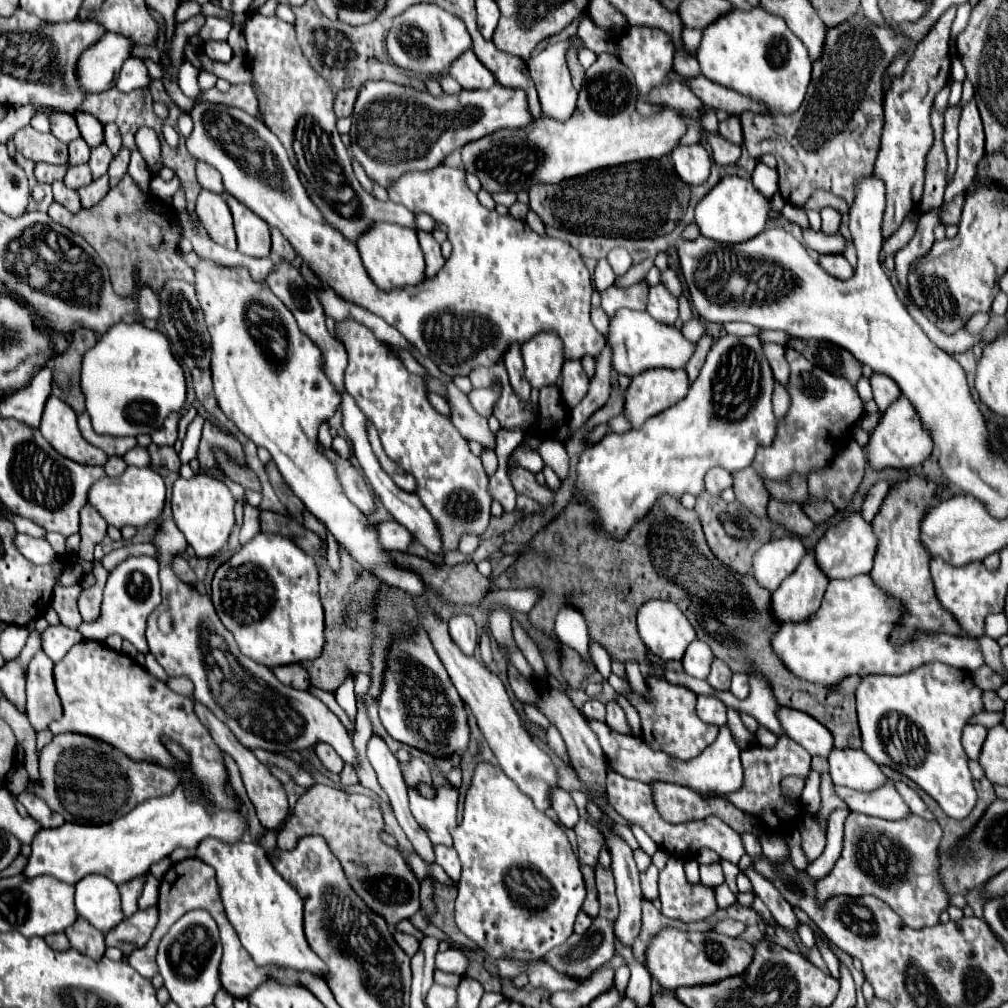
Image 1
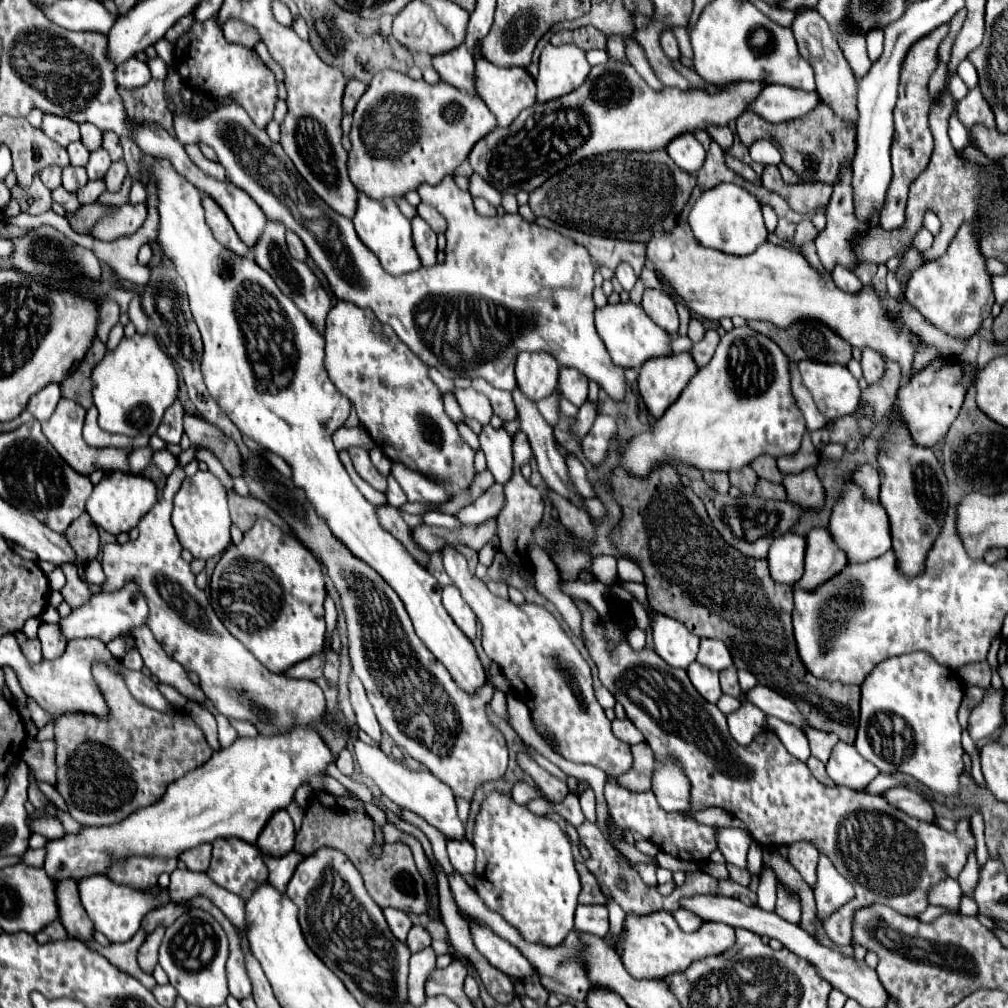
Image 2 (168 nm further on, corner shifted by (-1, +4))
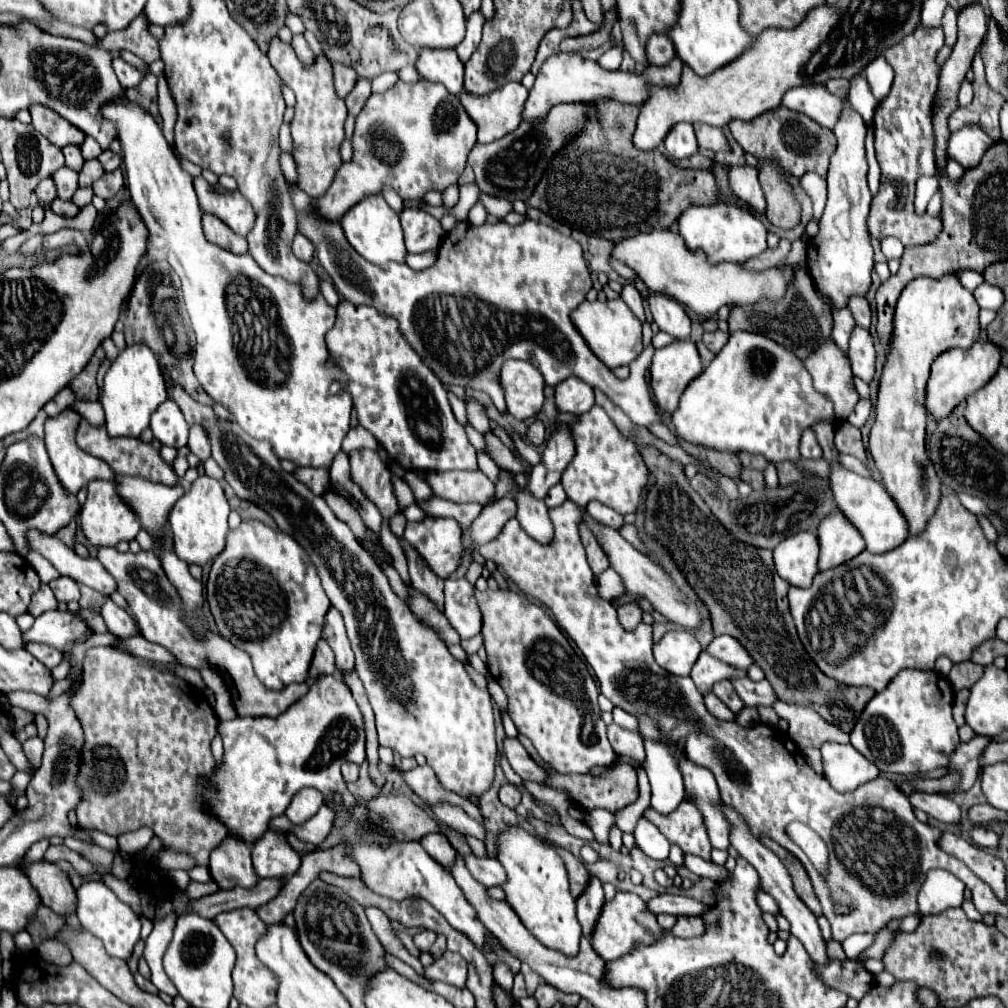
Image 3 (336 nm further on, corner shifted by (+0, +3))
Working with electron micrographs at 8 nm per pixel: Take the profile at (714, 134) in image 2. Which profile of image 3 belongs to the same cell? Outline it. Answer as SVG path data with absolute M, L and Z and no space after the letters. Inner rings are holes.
M694 124L694 132L698 138L700 148L708 148L714 152L732 152L732 146L728 144L722 128L714 128L710 124Z

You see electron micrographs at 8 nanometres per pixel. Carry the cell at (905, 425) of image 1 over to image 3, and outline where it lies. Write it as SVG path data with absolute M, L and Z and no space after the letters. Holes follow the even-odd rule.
M976 342L968 350L952 348L940 354L932 364L930 378L926 384L926 412L934 416L934 420L946 418L950 410L954 410L962 400L968 398L968 394L980 390L992 378L998 366L1000 366L1000 348L992 342Z

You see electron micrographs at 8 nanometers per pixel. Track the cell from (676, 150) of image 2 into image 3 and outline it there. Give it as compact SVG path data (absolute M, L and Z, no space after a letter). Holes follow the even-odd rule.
M676 124L670 134L664 138L664 146L670 158L674 160L682 160L682 158L690 158L698 152L698 142L692 130L692 124Z

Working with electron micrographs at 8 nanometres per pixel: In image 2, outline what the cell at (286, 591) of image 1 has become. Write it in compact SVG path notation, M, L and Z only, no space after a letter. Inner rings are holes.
M257 519L255 525L243 533L243 541L229 545L219 559L211 577L211 607L229 629L271 673L285 673L295 663L313 657L323 649L325 639L325 577L315 557L293 535L285 535L267 519Z

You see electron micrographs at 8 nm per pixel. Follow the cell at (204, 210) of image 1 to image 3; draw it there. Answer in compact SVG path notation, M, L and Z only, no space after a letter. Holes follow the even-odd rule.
M204 214L202 216L202 226L208 242L222 246L224 250L230 250L232 254L248 254L248 242L244 236L234 234L220 218L214 214Z

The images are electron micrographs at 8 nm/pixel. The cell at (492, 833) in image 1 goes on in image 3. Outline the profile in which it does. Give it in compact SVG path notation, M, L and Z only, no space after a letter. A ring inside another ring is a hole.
M506 826L496 838L496 860L504 866L508 874L506 882L502 884L506 902L520 916L522 924L544 946L574 956L578 952L582 930L576 920L576 912L570 914L570 906L574 910L576 902L570 894L566 866L554 846L522 826Z

